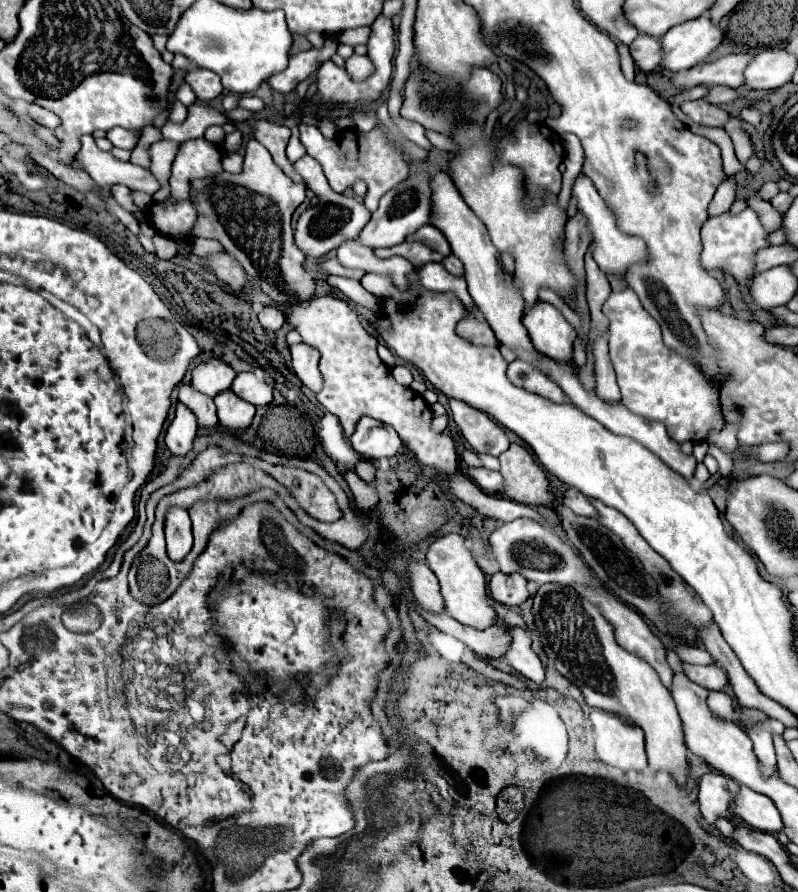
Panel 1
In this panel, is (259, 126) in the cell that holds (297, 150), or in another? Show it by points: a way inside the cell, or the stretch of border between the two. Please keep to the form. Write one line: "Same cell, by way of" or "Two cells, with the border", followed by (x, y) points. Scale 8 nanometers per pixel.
Two cells, with the border (291, 128), (291, 137), (286, 148), (286, 154), (287, 158), (289, 158), (289, 160), (293, 162), (293, 164)

